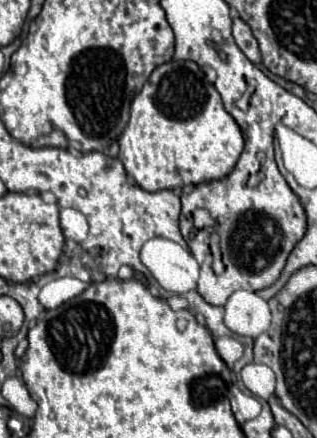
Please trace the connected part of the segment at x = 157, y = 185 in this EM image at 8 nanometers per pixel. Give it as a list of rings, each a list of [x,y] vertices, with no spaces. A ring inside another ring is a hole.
[[[171,60],[153,70],[143,90],[135,96],[131,104],[131,118],[117,142],[121,146],[119,160],[123,162],[125,172],[147,192],[223,180],[243,152],[243,134],[237,122],[225,110],[219,92],[205,78],[205,72],[191,60]]]

